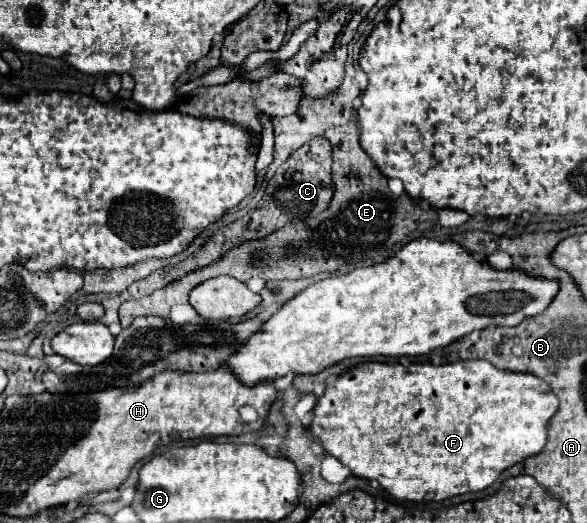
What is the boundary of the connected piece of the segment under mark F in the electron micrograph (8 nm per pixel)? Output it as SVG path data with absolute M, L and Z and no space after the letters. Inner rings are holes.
M457 360L449 364L436 365L432 363L413 363L409 368L401 364L381 364L381 362L365 362L359 368L353 368L349 374L333 378L327 382L325 394L317 398L315 406L315 418L311 424L311 430L321 438L325 452L335 456L341 464L351 468L355 476L361 476L365 480L377 480L395 500L409 500L409 502L423 502L423 500L443 500L457 494L467 492L479 492L485 490L489 484L493 484L499 474L513 464L539 454L545 448L547 436L549 436L549 422L553 414L559 410L559 400L553 394L551 386L533 374L517 374L513 370L497 370L491 362L485 360Z

